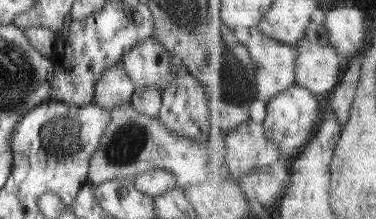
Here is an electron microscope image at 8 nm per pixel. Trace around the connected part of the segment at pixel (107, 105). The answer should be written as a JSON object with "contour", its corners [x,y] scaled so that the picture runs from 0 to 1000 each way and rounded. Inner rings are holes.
{"contour":[[[322,292],[271,329],[253,397],[247,466],[293,507],[306,484],[346,470],[359,388]]]}

